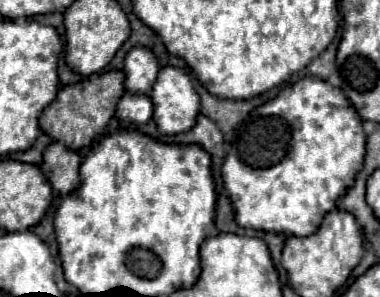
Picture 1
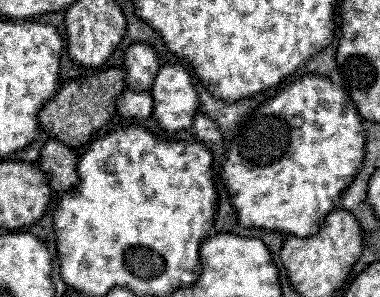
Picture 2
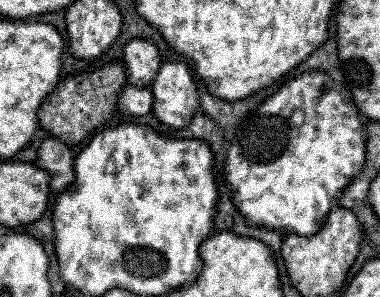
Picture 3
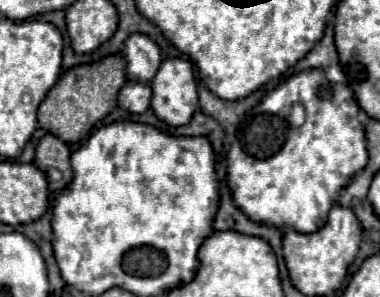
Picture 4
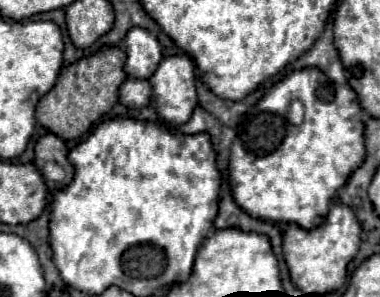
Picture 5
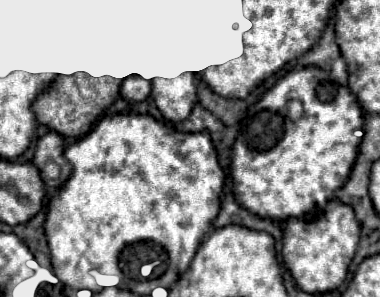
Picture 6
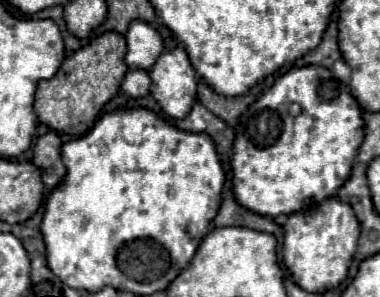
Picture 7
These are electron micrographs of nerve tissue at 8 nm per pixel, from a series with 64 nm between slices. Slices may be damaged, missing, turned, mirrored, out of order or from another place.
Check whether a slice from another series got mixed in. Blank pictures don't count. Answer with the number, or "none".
none

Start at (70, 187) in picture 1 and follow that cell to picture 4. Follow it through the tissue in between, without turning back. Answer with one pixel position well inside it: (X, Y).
(52, 154)

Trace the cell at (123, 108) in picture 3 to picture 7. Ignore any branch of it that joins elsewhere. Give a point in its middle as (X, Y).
(137, 83)

